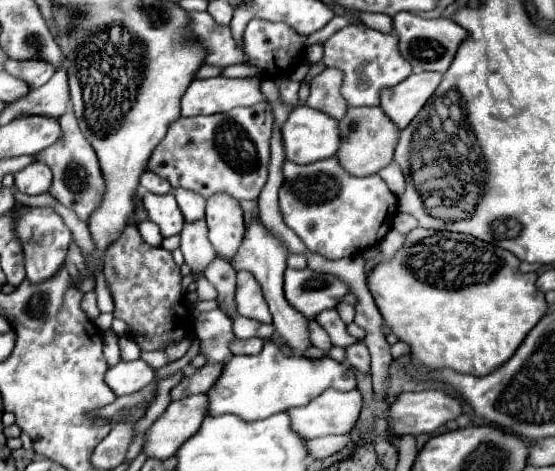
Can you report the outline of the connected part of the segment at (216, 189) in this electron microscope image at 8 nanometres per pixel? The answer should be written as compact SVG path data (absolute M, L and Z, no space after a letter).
M266 101L256 103L256 107L236 107L228 113L216 113L208 117L180 117L172 123L166 137L160 141L156 151L152 153L150 171L156 171L160 177L168 179L172 187L184 187L190 191L198 191L206 199L214 193L228 193L238 201L258 199L266 177L268 177L268 159L270 159L270 133L272 133L274 115Z

